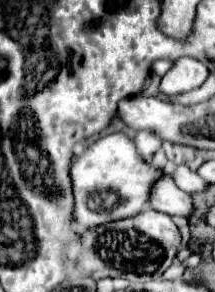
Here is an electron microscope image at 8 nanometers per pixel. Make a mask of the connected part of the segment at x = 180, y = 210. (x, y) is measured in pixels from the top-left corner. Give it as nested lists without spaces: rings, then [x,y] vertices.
[[[161,176],[159,180],[155,180],[155,184],[151,184],[151,194],[147,198],[149,206],[153,210],[165,212],[169,216],[183,216],[189,218],[191,214],[191,196],[183,190],[179,190],[173,182],[173,178],[169,176]]]

